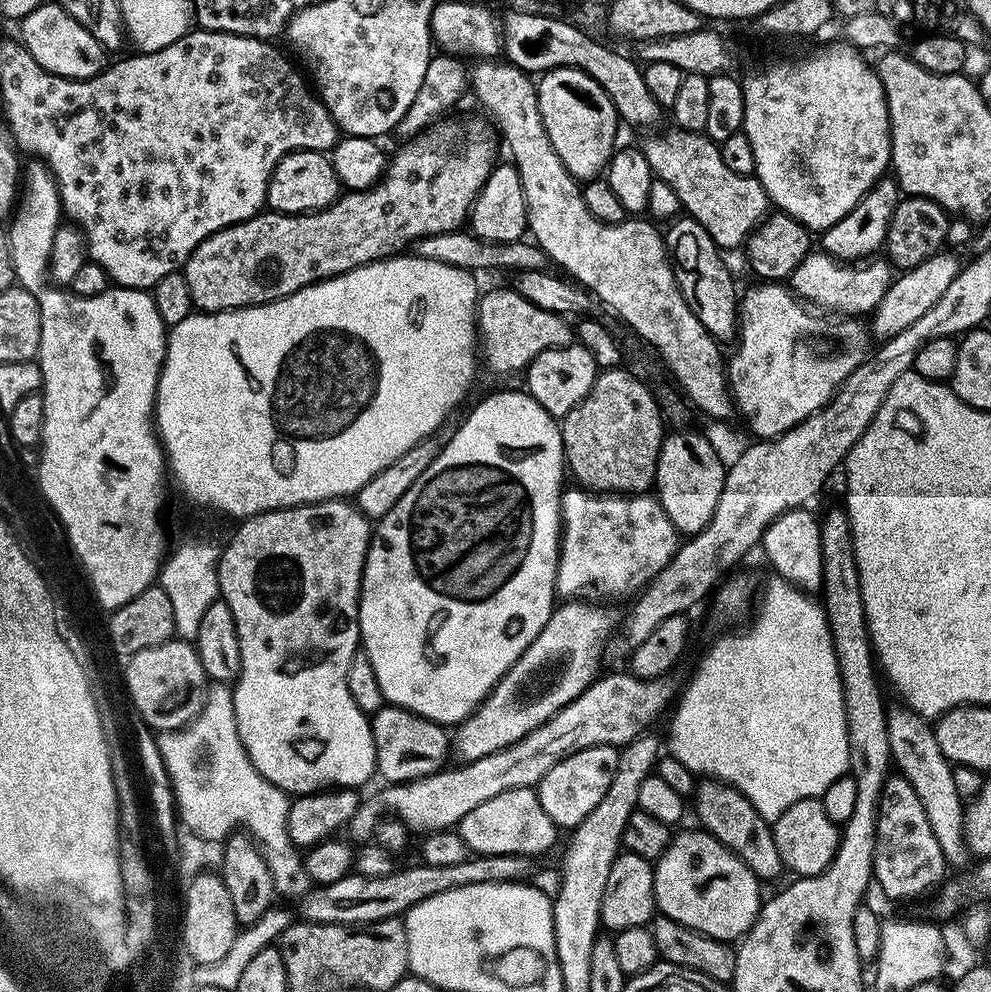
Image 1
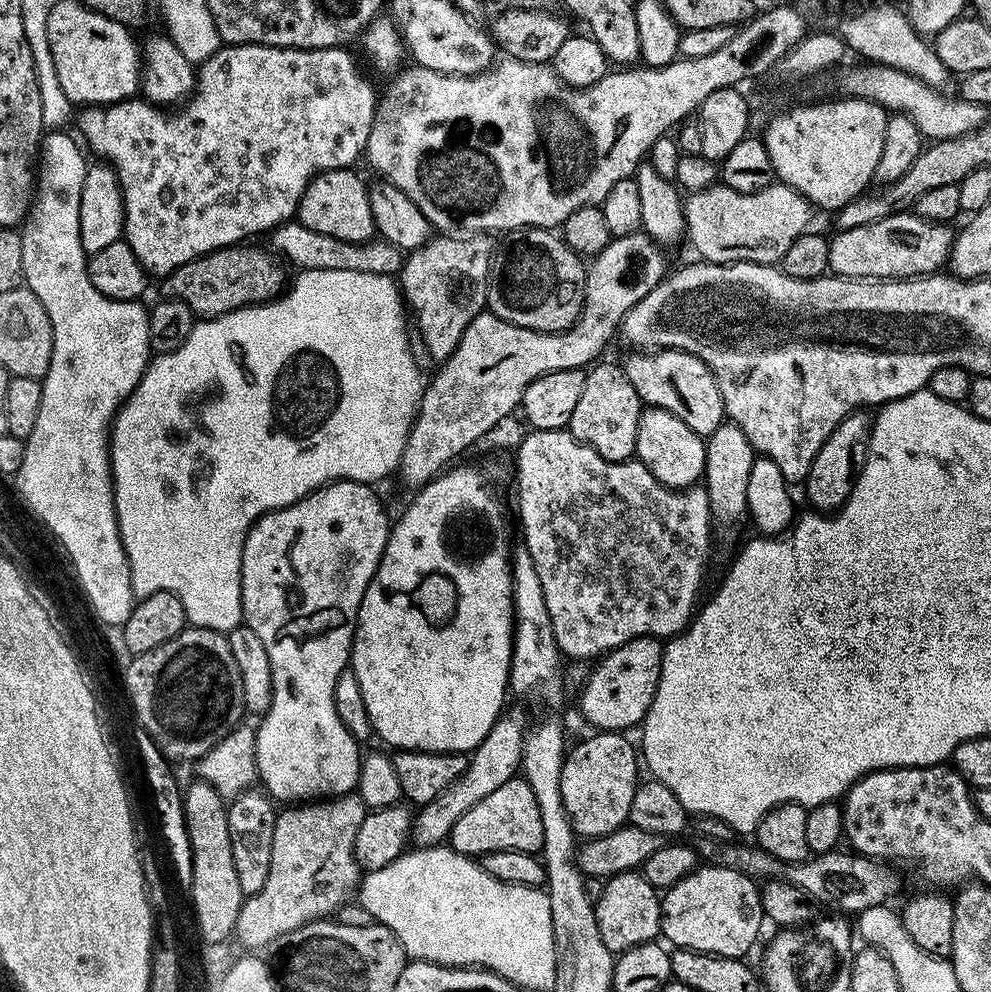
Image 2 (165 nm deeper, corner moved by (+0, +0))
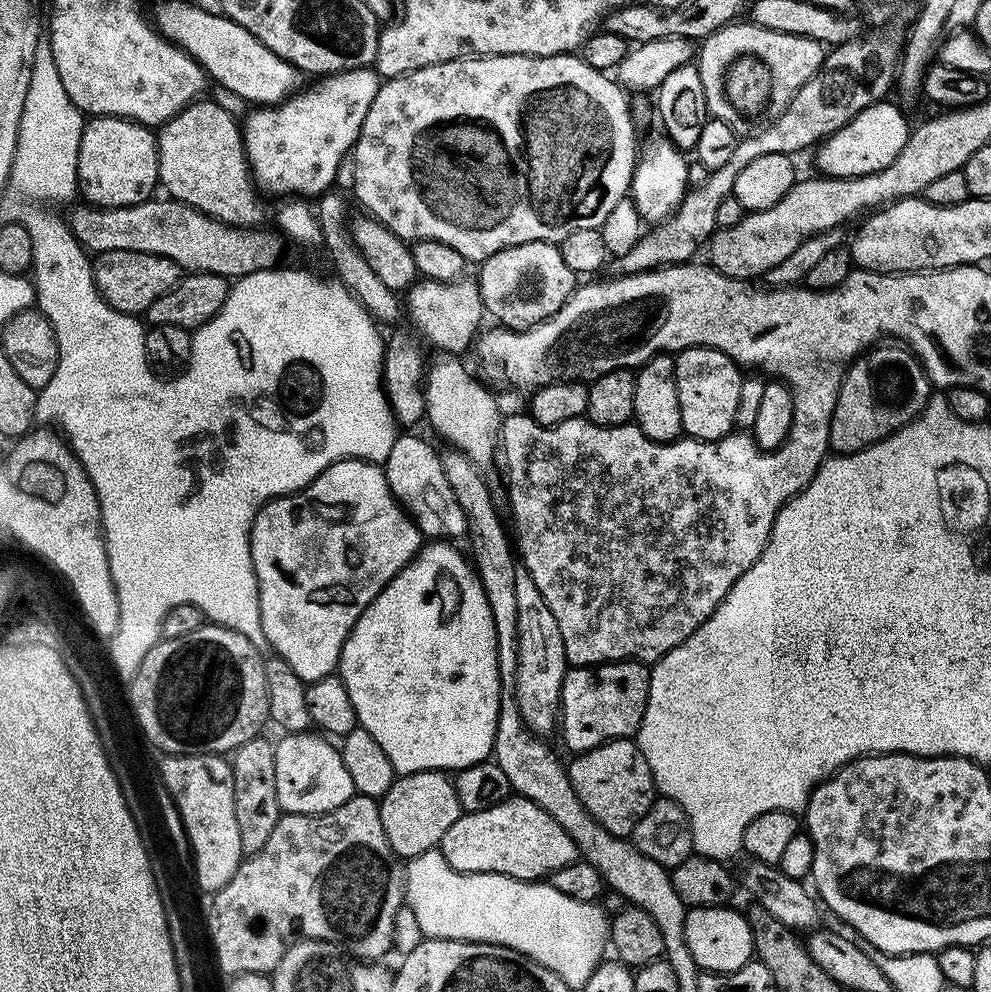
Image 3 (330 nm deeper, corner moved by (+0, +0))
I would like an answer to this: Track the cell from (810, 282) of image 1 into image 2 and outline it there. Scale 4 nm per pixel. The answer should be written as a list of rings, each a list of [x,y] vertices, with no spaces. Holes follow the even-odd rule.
[[[895,212],[892,216],[854,230],[837,231],[828,242],[828,267],[837,276],[910,280],[913,276],[931,276],[949,263],[954,232],[948,224],[938,224],[913,214]]]

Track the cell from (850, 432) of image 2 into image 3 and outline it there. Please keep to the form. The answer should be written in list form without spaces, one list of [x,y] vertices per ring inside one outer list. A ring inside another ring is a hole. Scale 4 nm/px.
[[[884,342],[879,346],[869,347],[848,365],[848,373],[844,376],[830,422],[831,451],[833,453],[836,451],[836,454],[861,452],[868,445],[877,444],[879,440],[892,436],[899,428],[904,428],[912,423],[924,411],[933,392],[934,385],[929,380],[928,373],[924,371],[920,357],[911,348],[900,342]]]

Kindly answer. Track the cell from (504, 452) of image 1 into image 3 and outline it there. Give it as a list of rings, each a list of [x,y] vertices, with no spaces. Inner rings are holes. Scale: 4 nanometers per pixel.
[[[428,542],[417,552],[416,557],[380,593],[362,610],[358,622],[350,630],[346,642],[340,651],[338,675],[344,683],[346,694],[354,706],[354,714],[359,727],[364,728],[374,742],[382,748],[386,758],[397,773],[431,772],[433,770],[459,770],[472,764],[487,761],[492,756],[492,743],[496,737],[496,723],[500,717],[500,697],[502,677],[496,657],[496,627],[480,578],[476,575],[469,557],[464,556],[452,542]]]

